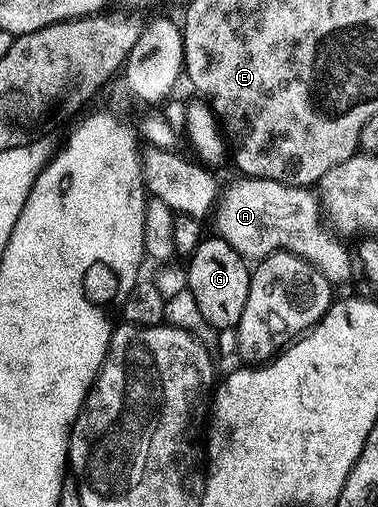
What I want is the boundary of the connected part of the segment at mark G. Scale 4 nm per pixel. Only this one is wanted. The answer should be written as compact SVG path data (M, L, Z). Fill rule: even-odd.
M219 236L205 237L196 245L196 251L187 259L188 291L193 294L197 304L197 310L205 323L209 322L216 332L222 330L235 330L242 320L242 308L244 297L250 292L250 280L252 279L249 265L240 257L240 254L229 242Z

